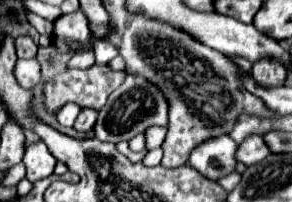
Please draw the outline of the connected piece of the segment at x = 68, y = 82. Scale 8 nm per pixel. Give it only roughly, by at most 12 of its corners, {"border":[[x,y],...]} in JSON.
{"border":[[107,64],[67,70],[45,82],[45,110],[65,104],[99,112],[125,72]]}

